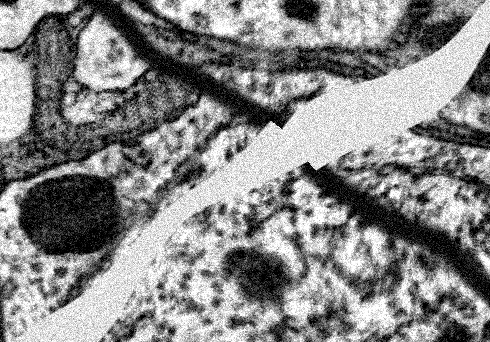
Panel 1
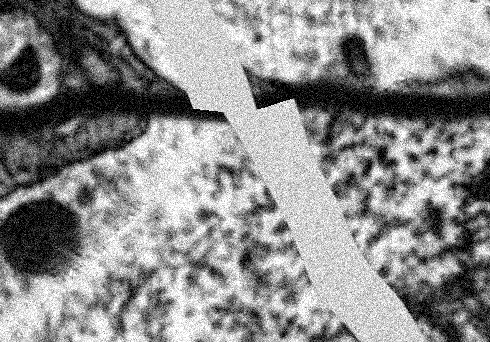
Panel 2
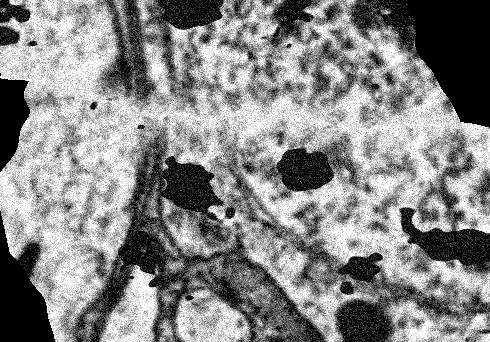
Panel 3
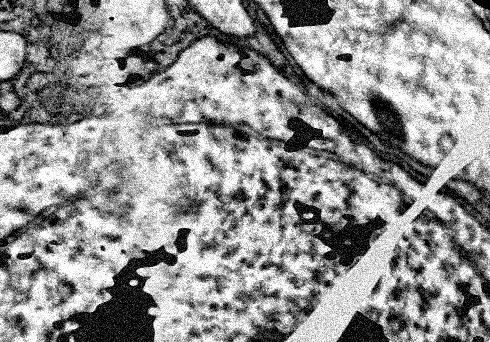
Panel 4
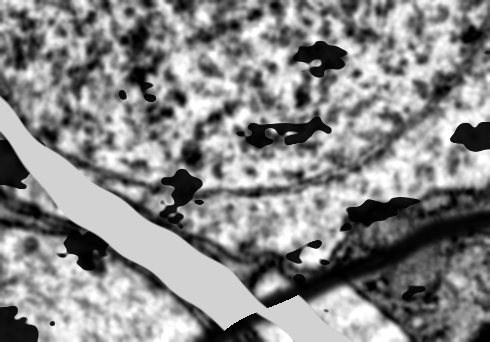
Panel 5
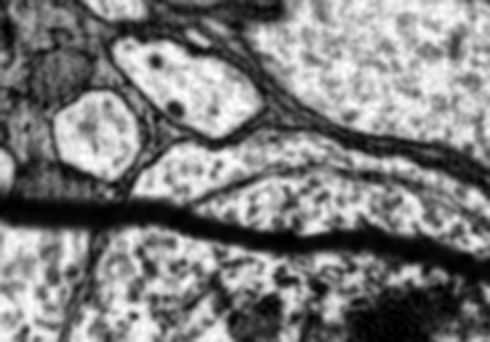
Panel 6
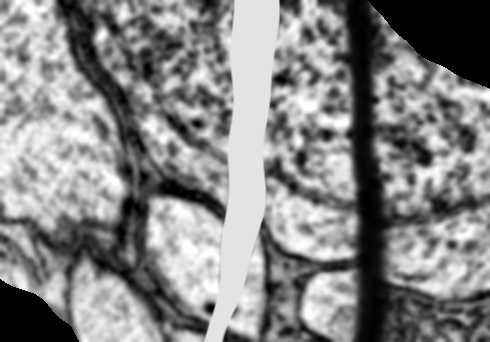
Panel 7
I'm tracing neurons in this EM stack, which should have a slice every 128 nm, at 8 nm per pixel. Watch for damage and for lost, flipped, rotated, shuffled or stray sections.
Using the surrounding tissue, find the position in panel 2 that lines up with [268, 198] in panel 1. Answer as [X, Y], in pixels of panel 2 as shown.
[237, 187]

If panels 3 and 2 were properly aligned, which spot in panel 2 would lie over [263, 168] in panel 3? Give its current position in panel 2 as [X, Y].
[234, 156]

